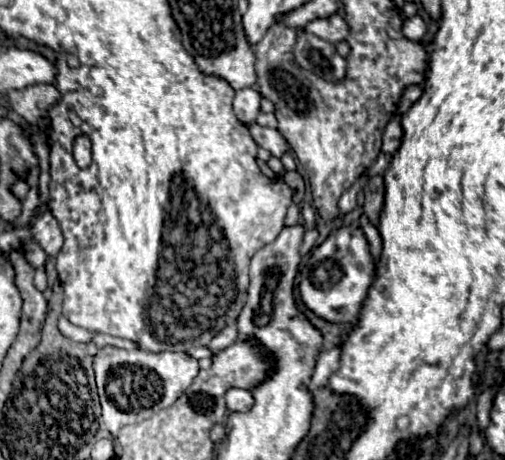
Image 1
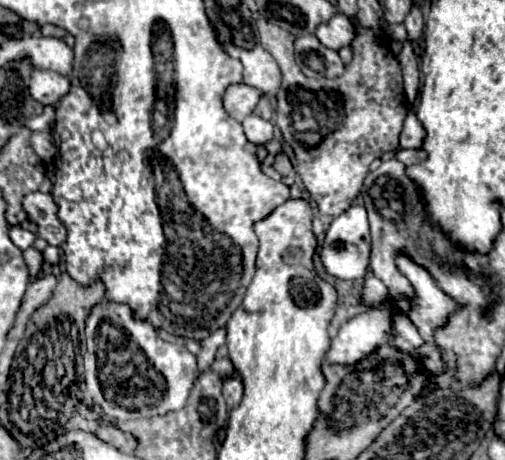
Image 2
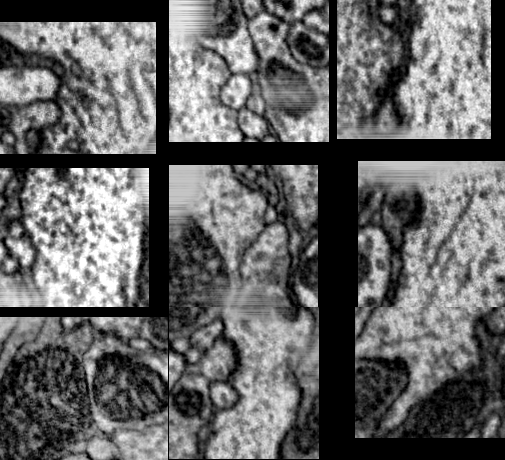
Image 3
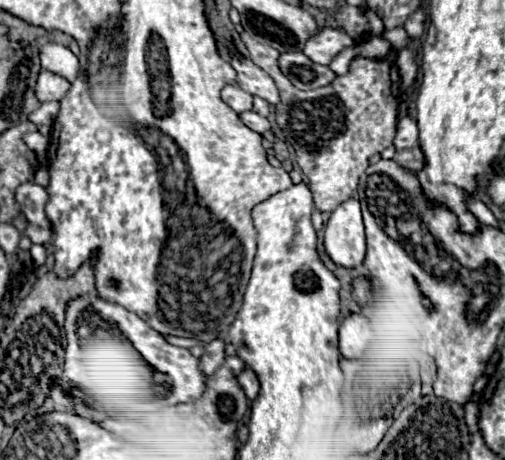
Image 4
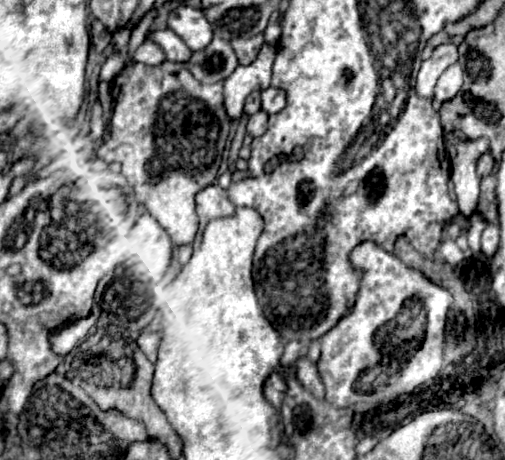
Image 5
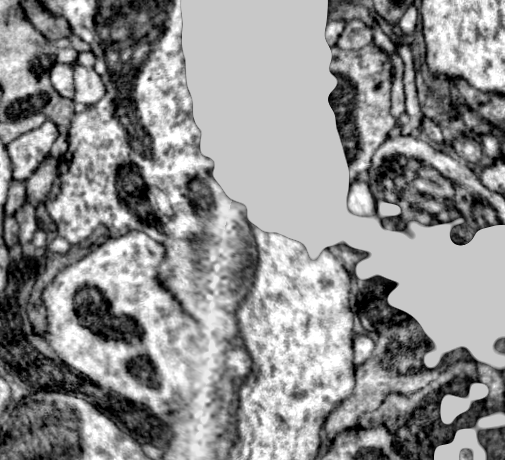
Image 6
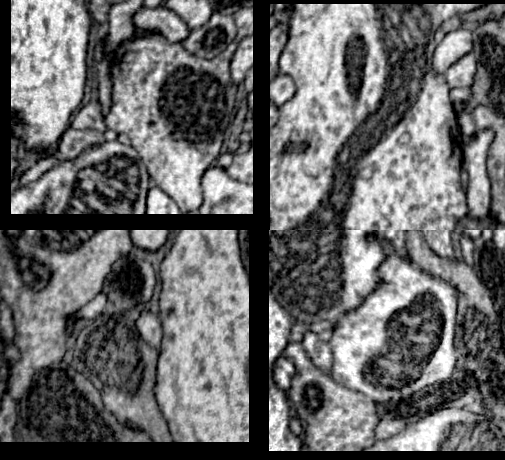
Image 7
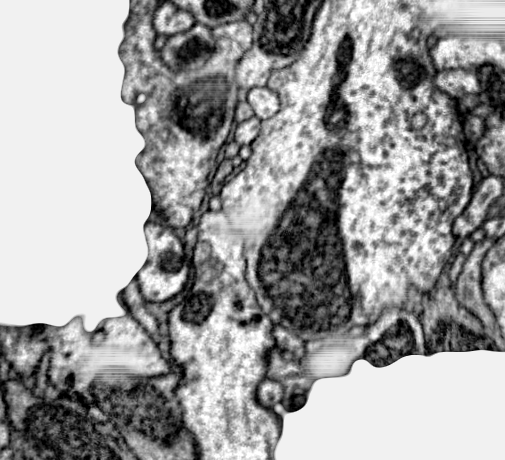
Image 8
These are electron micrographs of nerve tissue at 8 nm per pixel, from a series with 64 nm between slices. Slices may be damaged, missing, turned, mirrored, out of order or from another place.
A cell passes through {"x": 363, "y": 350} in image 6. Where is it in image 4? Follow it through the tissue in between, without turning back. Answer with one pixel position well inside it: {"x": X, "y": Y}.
{"x": 358, "y": 333}

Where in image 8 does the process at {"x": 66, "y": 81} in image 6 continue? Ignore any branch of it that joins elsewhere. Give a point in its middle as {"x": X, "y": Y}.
{"x": 454, "y": 84}

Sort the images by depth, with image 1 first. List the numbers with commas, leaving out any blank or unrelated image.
1, 3, 8, 2, 4, 7, 5, 6

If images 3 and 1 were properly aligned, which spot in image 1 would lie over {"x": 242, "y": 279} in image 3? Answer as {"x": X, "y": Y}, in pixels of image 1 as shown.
{"x": 252, "y": 281}

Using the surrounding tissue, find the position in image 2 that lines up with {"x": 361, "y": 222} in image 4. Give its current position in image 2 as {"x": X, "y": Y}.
{"x": 367, "y": 227}

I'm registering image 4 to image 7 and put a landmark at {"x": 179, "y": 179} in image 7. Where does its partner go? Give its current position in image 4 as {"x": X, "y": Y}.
{"x": 333, "y": 188}

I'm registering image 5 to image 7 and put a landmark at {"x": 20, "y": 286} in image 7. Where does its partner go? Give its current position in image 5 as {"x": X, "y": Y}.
{"x": 10, "y": 304}

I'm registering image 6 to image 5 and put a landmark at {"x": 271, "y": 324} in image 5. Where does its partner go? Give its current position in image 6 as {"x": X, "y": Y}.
{"x": 244, "y": 297}

